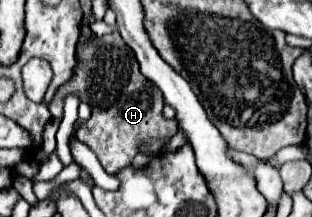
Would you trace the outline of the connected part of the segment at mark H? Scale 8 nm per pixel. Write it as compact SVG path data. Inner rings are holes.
M106 34L102 38L88 40L80 60L82 62L76 64L72 80L60 86L60 90L72 90L82 102L94 104L92 116L78 130L78 140L98 156L108 174L115 175L122 168L130 166L142 144L152 140L166 142L176 134L176 120L168 120L162 114L162 92L142 76L138 62L134 60L134 52L126 48L118 34Z

